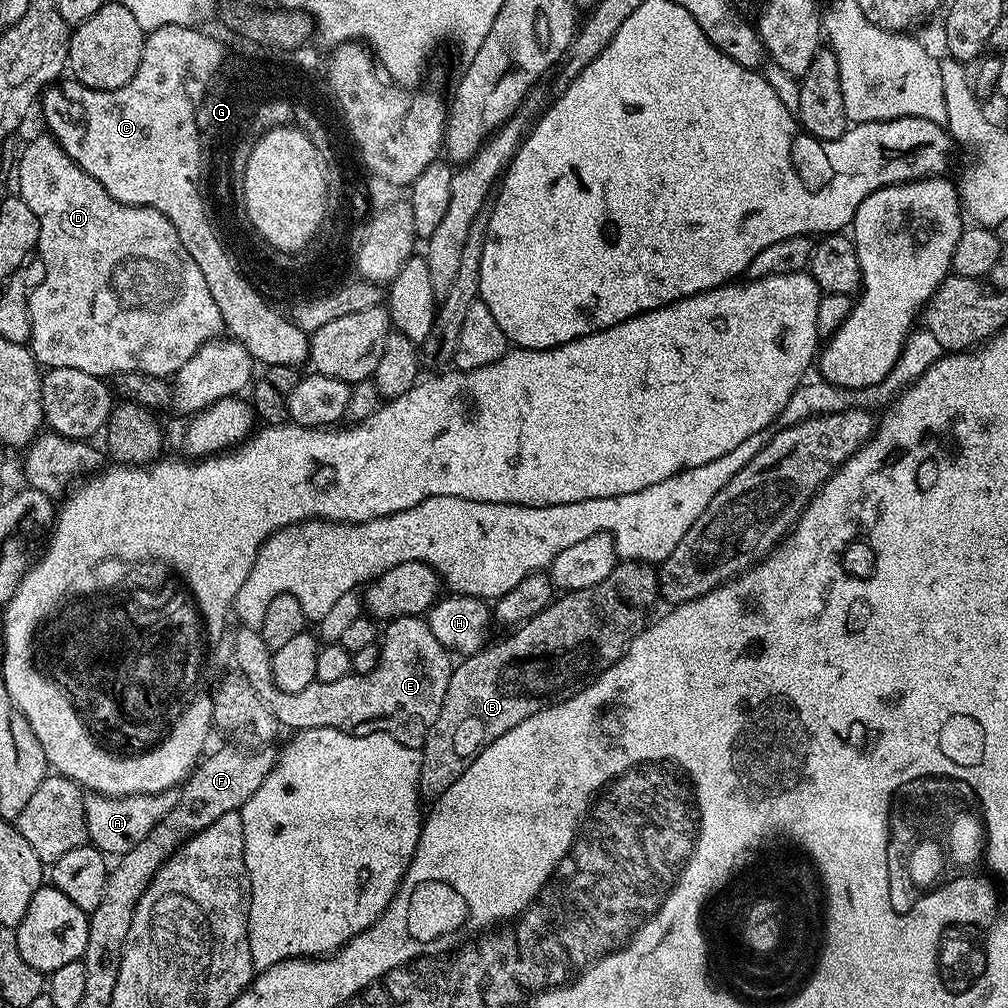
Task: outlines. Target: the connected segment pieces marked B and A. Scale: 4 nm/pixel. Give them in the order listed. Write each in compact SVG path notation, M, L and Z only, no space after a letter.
M620 560L614 566L614 570L610 570L610 574L602 582L577 592L563 593L555 602L544 607L537 616L524 621L515 630L509 631L512 633L505 640L500 640L497 644L489 643L478 652L465 655L461 659L464 661L461 664L459 661L452 669L450 686L446 686L446 698L442 698L442 710L439 711L438 718L434 718L434 726L430 726L428 737L424 739L422 745L422 751L420 752L421 797L425 801L434 802L439 796L446 794L446 790L450 790L450 786L454 786L454 782L458 782L458 778L462 778L462 774L466 774L466 770L472 765L473 760L480 755L480 751L486 746L493 744L502 734L506 734L506 730L514 730L514 726L518 726L518 722L526 722L526 718L538 714L543 708L549 708L551 704L559 704L562 700L569 700L575 692L581 692L587 684L591 684L597 676L602 675L611 664L618 662L618 658L622 658L625 652L627 652L630 642L649 623L650 615L648 616L648 611L655 604L658 604L660 583L656 574L657 569L651 564L646 564L639 560Z
M179 787L168 788L154 795L123 797L104 796L96 792L85 793L83 809L86 811L89 843L106 856L114 854L113 857L118 858L128 853L174 808L179 797Z

